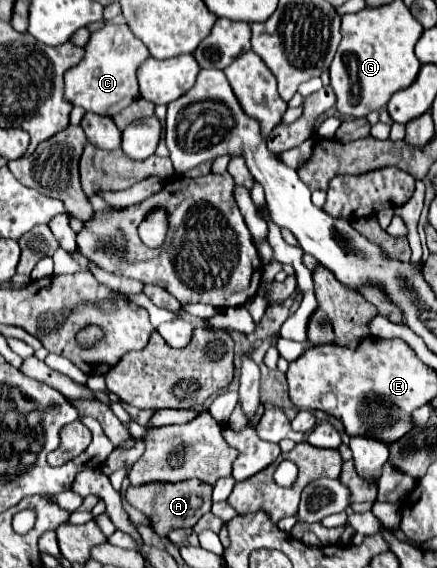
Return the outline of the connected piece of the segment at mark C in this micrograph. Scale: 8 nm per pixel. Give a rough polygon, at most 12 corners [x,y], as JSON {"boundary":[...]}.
{"boundary":[[126,24],[90,34],[64,98],[114,116],[138,98],[148,48]]}

